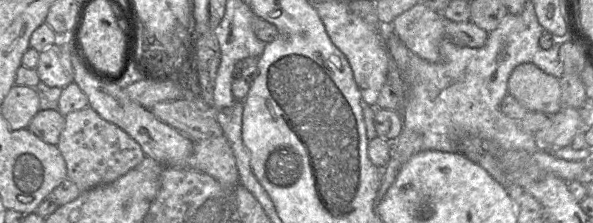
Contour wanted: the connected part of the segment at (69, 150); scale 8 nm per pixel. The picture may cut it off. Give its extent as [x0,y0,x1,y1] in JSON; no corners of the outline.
[56,106,146,192]

